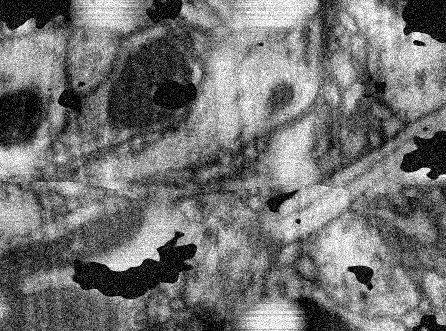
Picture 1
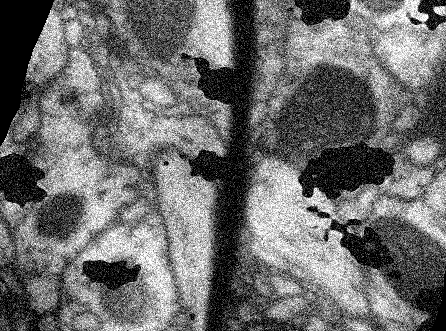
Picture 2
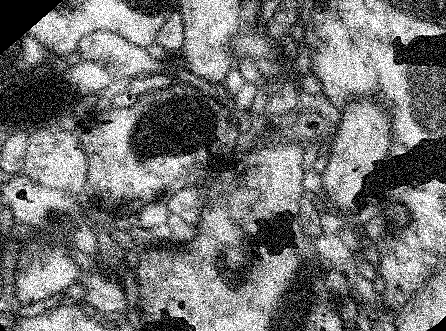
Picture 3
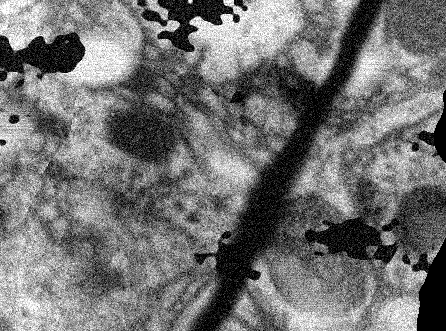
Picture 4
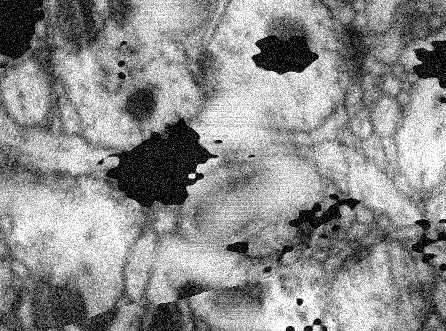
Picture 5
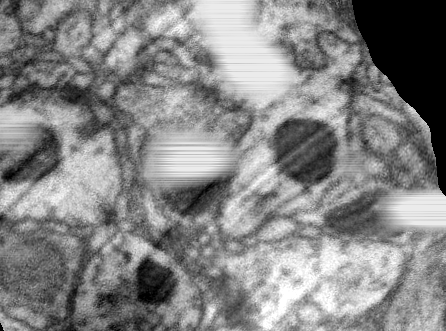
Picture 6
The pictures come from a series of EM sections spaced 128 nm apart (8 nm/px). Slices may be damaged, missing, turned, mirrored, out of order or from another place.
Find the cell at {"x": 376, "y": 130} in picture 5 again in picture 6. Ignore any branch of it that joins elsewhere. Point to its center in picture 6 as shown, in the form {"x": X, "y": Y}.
{"x": 75, "y": 34}

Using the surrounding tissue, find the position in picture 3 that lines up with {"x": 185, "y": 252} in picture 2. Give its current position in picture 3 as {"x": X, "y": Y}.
{"x": 388, "y": 102}

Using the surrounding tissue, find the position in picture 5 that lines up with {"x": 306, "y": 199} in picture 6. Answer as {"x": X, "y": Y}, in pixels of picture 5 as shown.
{"x": 157, "y": 294}

